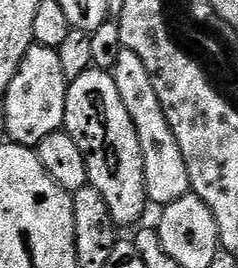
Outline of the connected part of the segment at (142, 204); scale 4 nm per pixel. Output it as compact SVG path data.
M90 67L80 78L69 81L66 89L66 123L64 130L80 146L80 154L84 154L84 166L88 166L90 185L100 194L104 194L104 203L112 213L114 223L137 225L148 209L146 199L146 183L144 182L144 158L140 150L140 138L136 138L136 126L132 126L132 118L128 110L124 110L124 102L120 102L120 93L116 90L113 75L100 68Z

